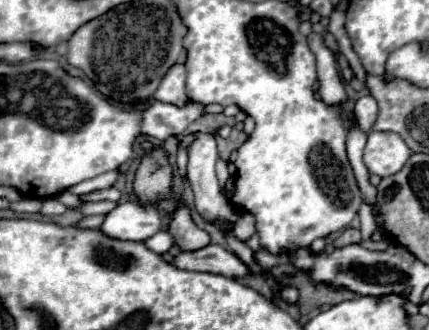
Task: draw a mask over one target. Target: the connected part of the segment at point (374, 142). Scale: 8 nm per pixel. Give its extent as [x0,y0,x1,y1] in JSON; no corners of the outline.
[364,133,412,177]

